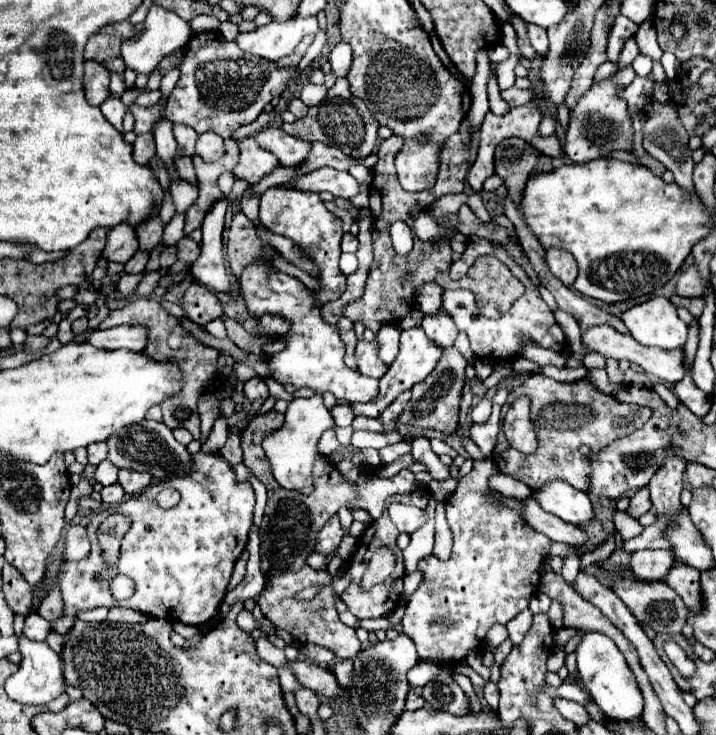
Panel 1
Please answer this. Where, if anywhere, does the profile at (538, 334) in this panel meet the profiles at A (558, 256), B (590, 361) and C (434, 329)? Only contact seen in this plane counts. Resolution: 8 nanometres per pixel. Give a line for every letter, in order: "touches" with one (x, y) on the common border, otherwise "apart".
A: apart
B: apart
C: touches (450, 317)

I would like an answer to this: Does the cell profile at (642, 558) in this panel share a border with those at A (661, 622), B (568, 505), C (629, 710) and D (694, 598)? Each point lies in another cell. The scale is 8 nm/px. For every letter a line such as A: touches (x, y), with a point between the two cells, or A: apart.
A: touches (646, 580)
B: apart
C: apart
D: touches (668, 570)

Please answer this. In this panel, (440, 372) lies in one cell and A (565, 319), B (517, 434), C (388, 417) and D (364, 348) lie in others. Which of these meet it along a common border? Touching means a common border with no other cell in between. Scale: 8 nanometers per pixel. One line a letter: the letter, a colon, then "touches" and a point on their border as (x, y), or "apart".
A: apart
B: apart
C: touches (404, 408)
D: apart

